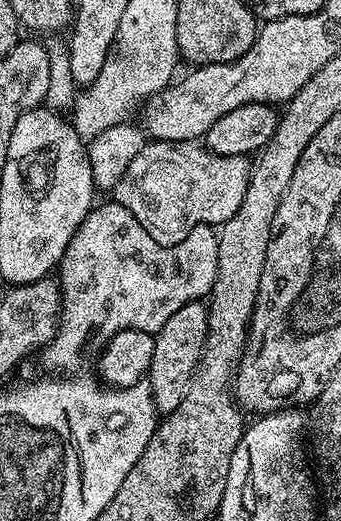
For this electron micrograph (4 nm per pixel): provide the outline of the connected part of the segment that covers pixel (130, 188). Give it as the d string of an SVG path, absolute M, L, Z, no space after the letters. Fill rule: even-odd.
M154 139L145 142L110 195L115 204L134 215L154 243L172 247L194 227L218 227L238 211L251 166L248 157L214 155L197 142Z

